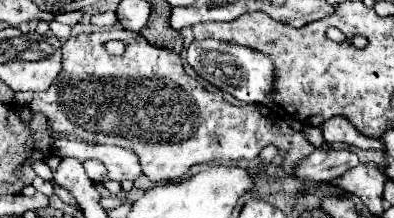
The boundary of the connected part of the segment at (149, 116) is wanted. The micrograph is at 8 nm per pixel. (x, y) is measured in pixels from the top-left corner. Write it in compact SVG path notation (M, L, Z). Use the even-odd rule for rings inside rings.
M112 29L100 33L80 33L70 37L62 45L62 71L54 79L48 91L34 93L30 103L32 111L40 111L50 117L52 131L60 135L76 135L86 143L96 145L116 145L134 151L140 157L142 171L148 179L158 183L180 181L192 165L212 163L212 161L240 161L240 159L256 159L258 153L274 145L278 151L286 153L282 161L282 171L292 175L292 167L296 167L302 159L306 159L316 147L312 147L300 131L288 127L288 123L274 111L264 105L244 105L234 107L222 99L218 93L210 93L202 87L200 81L192 79L184 67L178 53L168 47L150 45L140 33L132 33L126 29ZM110 39L120 39L126 45L126 53L122 57L112 57L104 49L104 43Z

